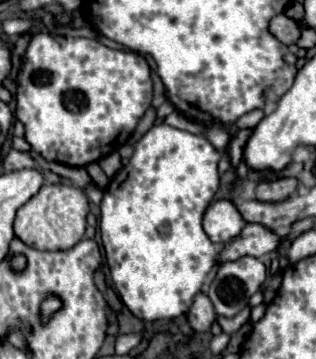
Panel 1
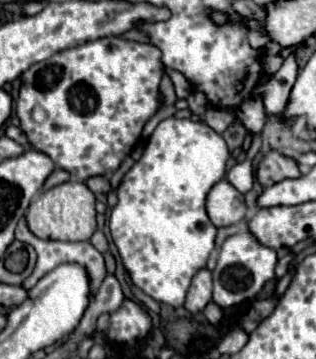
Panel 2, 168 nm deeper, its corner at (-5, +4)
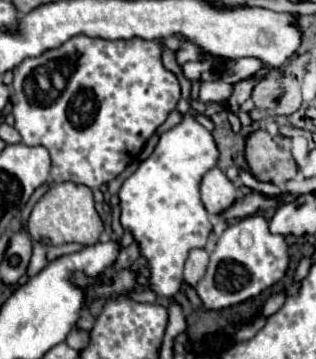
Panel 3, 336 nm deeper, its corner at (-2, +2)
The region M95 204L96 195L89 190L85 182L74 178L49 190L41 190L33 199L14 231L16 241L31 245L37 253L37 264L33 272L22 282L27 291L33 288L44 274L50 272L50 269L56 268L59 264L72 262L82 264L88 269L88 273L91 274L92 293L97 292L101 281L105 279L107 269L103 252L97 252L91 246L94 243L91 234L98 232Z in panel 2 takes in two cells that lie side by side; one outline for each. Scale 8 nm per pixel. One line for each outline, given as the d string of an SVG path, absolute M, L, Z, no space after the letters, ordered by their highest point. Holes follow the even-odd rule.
M72 178L49 190L41 190L41 193L30 203L25 217L29 230L37 238L63 242L90 241L94 238L91 234L98 232L95 204L96 195L89 190L87 184Z
M21 217L19 223L17 223L16 230L14 231L14 239L20 241L20 243L27 243L31 245L35 252L37 253L37 264L33 268L31 275L22 282L22 286L29 291L30 288L33 288L34 284L37 284L39 279L44 276L47 272L50 272L50 269L56 268L57 265L63 264L66 262L72 262L76 264L84 265L85 269L88 269L88 273L91 274L91 285L92 293L97 292L99 286L101 286L101 281L105 279L107 269L104 261L103 252L101 250L97 252L93 246L94 242L90 241L77 241L77 242L68 242L68 241L59 241L59 240L43 240L42 238L37 238L33 235L33 232L29 230L26 217Z

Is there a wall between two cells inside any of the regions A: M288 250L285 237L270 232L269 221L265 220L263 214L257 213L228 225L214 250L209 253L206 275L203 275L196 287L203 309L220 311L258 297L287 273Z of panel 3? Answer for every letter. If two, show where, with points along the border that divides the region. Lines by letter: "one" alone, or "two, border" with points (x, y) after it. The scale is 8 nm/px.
A: one

